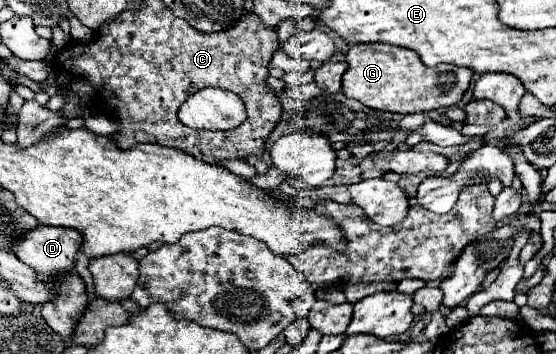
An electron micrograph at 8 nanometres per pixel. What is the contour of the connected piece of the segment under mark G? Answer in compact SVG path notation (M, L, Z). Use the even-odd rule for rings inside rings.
M355 44L347 52L347 64L349 64L349 68L343 74L343 94L347 98L359 100L363 106L369 106L373 110L387 110L387 112L399 112L399 114L431 112L431 110L455 106L467 92L467 88L471 84L471 76L473 76L473 72L469 68L457 68L457 66L451 66L449 70L443 68L443 74L439 74L439 72L427 68L421 62L419 54L415 54L407 48L391 46L391 44Z

